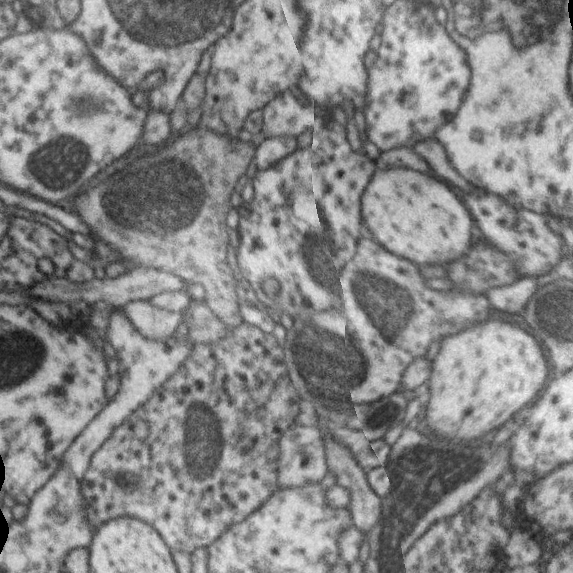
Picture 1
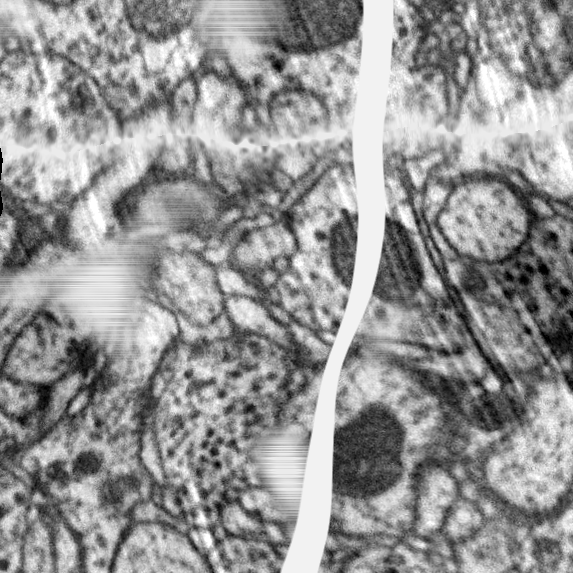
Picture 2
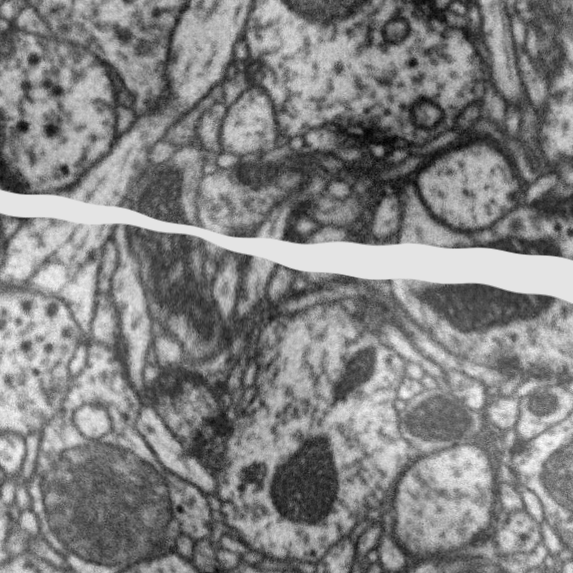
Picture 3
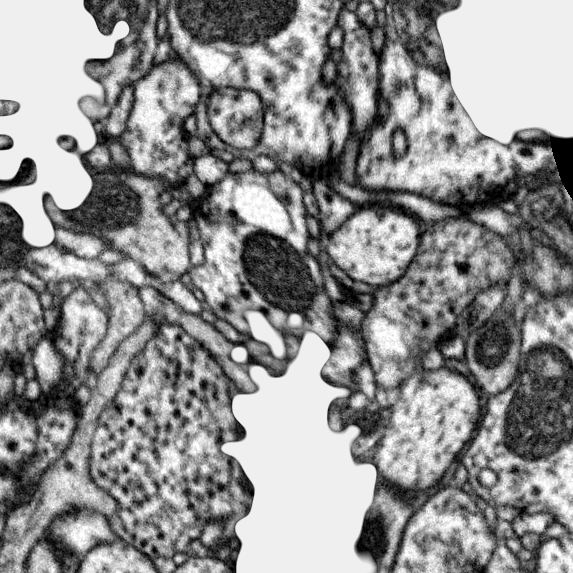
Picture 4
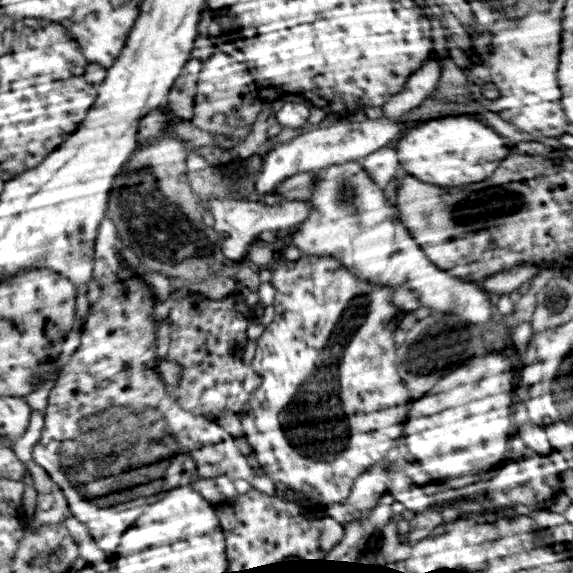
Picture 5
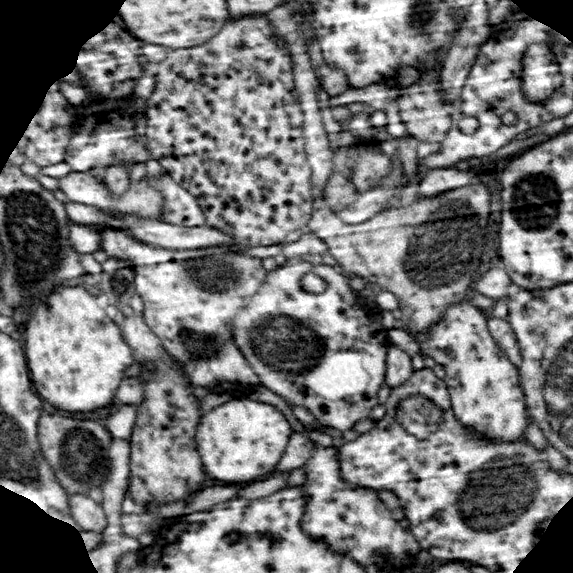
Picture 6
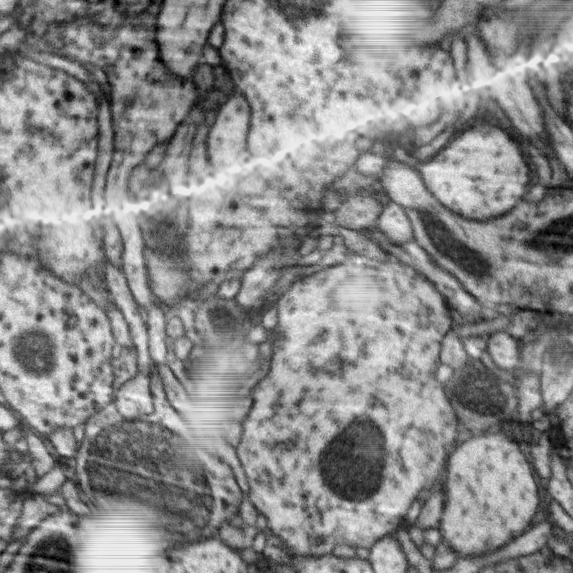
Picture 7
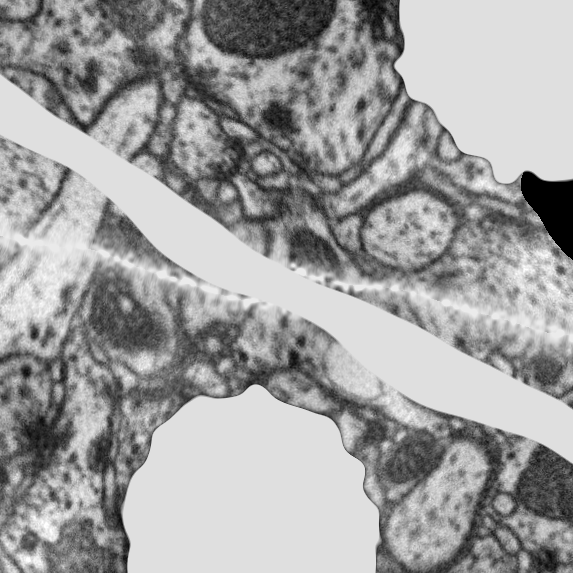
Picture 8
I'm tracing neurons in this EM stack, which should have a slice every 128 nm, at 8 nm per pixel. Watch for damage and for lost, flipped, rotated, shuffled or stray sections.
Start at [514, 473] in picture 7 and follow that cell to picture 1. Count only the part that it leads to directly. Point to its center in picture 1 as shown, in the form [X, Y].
[484, 377]

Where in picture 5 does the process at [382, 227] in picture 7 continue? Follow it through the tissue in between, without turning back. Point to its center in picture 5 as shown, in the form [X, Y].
[381, 165]

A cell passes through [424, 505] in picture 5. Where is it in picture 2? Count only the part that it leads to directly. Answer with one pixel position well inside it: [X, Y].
[465, 518]

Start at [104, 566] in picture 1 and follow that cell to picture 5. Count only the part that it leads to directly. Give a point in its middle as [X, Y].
[173, 560]

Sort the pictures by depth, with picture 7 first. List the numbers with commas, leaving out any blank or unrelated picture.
7, 3, 5, 8, 2, 4, 6, 1

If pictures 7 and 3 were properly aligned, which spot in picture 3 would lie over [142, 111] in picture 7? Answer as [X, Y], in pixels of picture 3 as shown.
[162, 103]

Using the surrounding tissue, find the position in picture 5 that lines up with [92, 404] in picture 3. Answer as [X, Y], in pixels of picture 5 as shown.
[102, 368]

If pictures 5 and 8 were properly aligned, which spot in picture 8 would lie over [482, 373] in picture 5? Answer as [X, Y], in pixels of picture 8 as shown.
[453, 479]

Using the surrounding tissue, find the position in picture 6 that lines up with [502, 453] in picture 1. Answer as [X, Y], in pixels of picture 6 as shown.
[7, 333]

